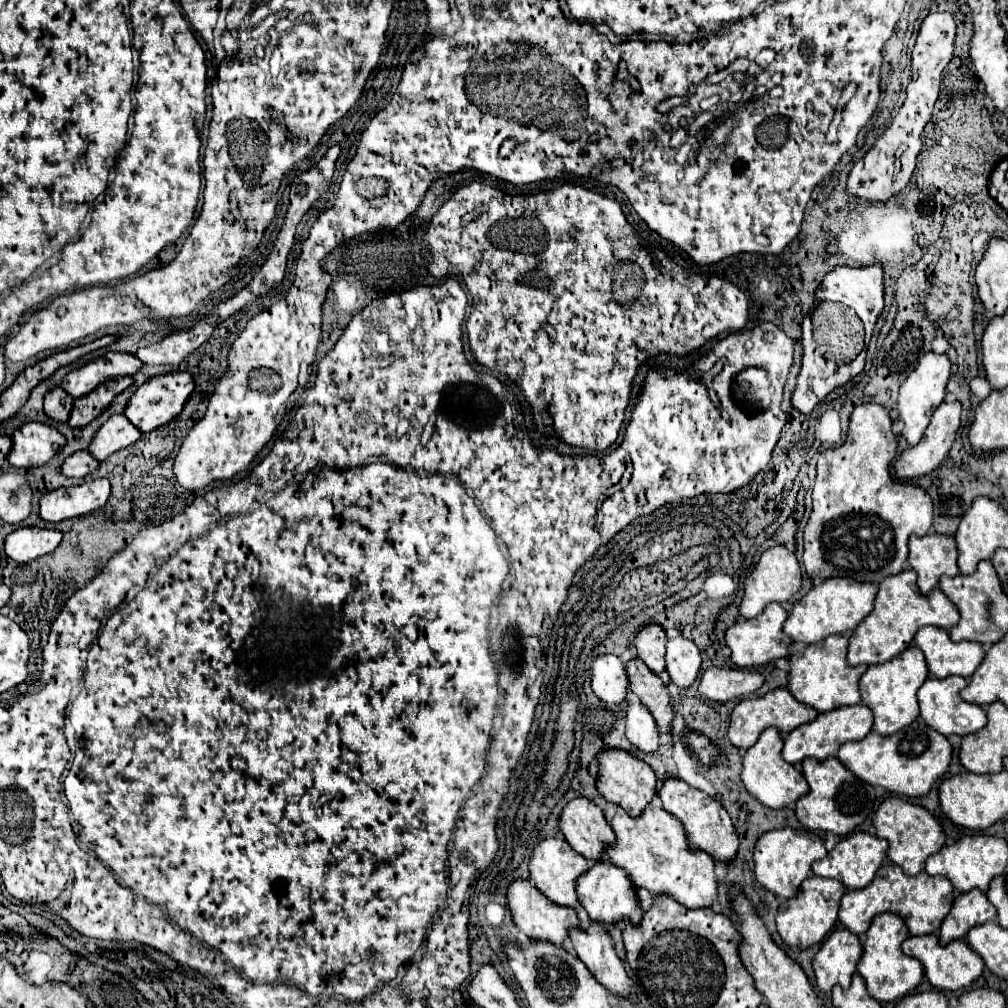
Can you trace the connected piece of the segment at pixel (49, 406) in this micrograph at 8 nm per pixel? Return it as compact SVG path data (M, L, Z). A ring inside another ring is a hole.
M56 387L56 389L48 391L44 397L44 413L54 421L64 423L70 417L72 403L74 403L74 399L62 387Z

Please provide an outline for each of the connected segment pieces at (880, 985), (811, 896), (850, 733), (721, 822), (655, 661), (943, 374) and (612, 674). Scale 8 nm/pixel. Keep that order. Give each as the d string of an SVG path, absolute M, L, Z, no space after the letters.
M894 913L878 915L874 919L874 923L870 925L870 929L866 931L864 955L858 963L858 973L864 977L868 993L880 1003L890 1003L890 1001L902 999L904 995L908 995L924 979L922 963L918 959L908 957L908 955L902 953L900 945L908 937L910 937L910 931L908 931L904 919L900 919Z
M816 875L808 877L798 889L798 893L786 901L786 907L778 909L776 927L782 941L794 949L808 949L820 943L834 929L838 921L838 909L840 909L840 899L844 891L846 887L838 879L824 879Z
M862 703L860 705L852 705L852 707L838 707L838 709L828 711L828 713L820 713L818 719L814 719L812 723L796 727L794 731L790 731L784 737L784 751L782 751L782 755L792 765L804 761L806 757L826 759L830 755L836 755L842 743L864 739L872 731L872 723L874 723L874 715Z
M666 779L666 783L658 791L658 797L662 799L664 809L682 821L692 849L706 851L708 855L712 855L716 861L722 861L722 863L730 863L734 859L738 851L738 835L734 831L734 825L726 809L722 809L710 795L698 789L692 789L688 783L680 779Z
M652 623L652 625L642 627L642 631L634 639L634 645L636 645L638 657L646 663L646 667L652 673L660 675L666 669L666 661L664 661L666 633L664 633L664 629L660 625Z
M926 353L918 367L908 375L908 379L902 383L900 387L900 397L898 397L898 411L900 411L900 419L904 421L904 431L902 431L902 437L906 437L906 441L910 445L916 445L928 423L930 423L930 417L934 413L934 409L944 401L944 395L946 395L946 383L950 379L950 359L946 355L938 355L938 353Z
M598 655L592 661L592 691L608 705L622 705L628 695L626 665L616 655Z

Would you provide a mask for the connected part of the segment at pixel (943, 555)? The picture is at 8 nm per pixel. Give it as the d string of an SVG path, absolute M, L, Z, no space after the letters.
M930 533L924 537L910 535L910 565L918 573L918 587L922 593L930 593L942 575L958 575L958 547L950 535Z

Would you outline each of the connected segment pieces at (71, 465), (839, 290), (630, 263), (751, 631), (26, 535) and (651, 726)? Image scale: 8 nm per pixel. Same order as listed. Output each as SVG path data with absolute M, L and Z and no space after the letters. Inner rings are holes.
M76 451L60 465L60 471L66 477L86 477L96 469L98 469L98 461L88 451Z
M870 265L870 267L860 267L860 269L836 267L824 277L822 285L816 291L816 299L818 301L838 301L838 303L854 309L864 324L867 346L873 335L874 325L884 309L884 269L880 265Z
M468 183L462 189L458 189L454 197L448 203L444 203L440 211L432 217L426 231L426 241L432 253L432 261L428 265L430 275L434 275L439 280L460 276L468 285L468 291L472 295L472 311L466 321L466 331L474 359L488 369L494 367L500 375L506 375L512 383L520 387L526 403L530 405L530 413L534 417L536 429L542 431L550 427L556 437L580 449L592 449L600 453L606 451L618 439L618 431L624 421L624 411L630 403L634 377L640 365L654 361L662 353L684 357L690 351L704 347L710 339L718 337L722 331L740 331L748 323L748 299L736 285L720 277L688 273L676 263L674 263L674 271L670 271L666 279L662 271L654 265L650 253L640 245L636 231L622 215L620 205L608 197L602 197L594 191L586 191L584 187L578 185L562 185L536 195L510 195L483 183Z
M772 603L764 609L764 613L760 617L748 619L748 621L740 619L736 625L732 625L726 631L726 643L732 649L732 661L742 669L752 669L752 667L768 665L774 659L788 657L792 639L782 631L786 617L788 617L788 611L780 603Z
M22 527L6 537L6 555L16 563L30 563L52 553L62 541L62 533L56 529Z
M632 703L628 707L626 737L634 747L646 753L652 753L660 747L658 727L654 723L654 717L650 715L650 711L646 711L646 707L642 707L642 703Z

